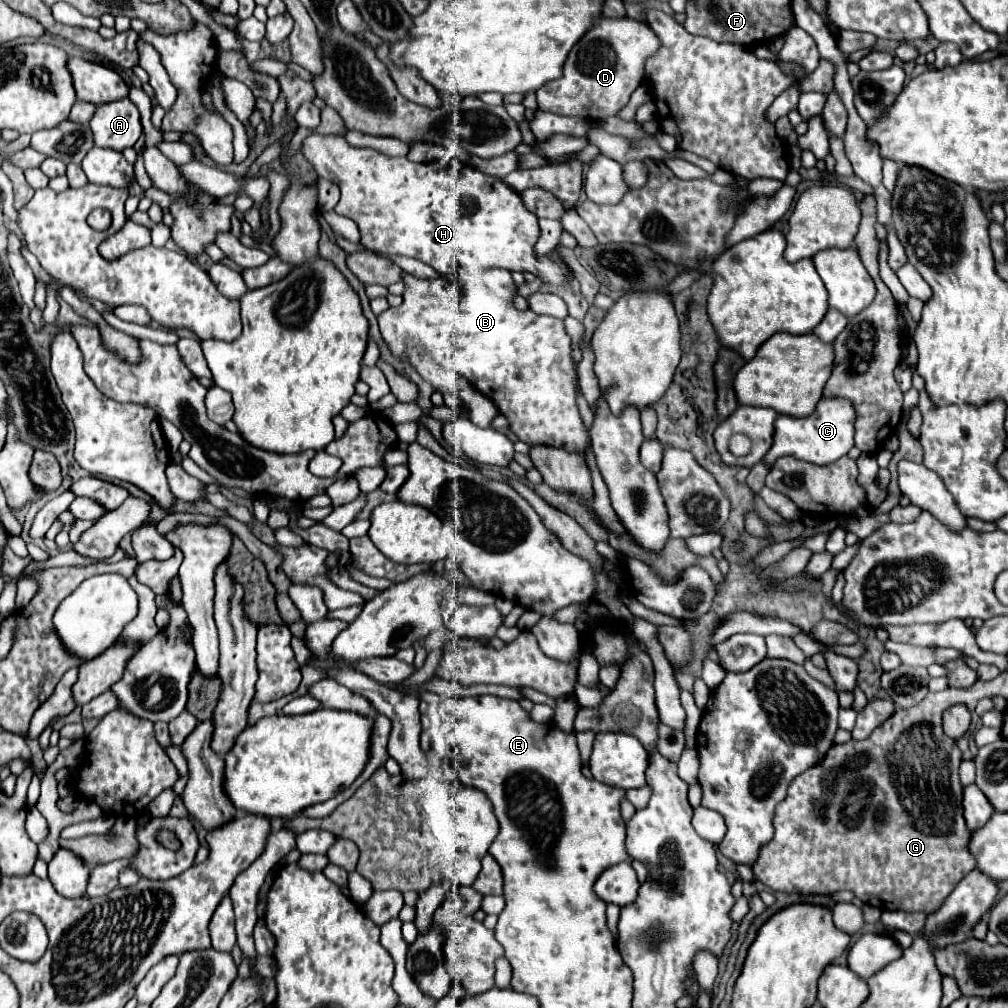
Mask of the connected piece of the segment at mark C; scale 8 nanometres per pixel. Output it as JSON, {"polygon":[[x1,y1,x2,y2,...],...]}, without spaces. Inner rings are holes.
{"polygon":[[822,397,816,411,802,419,780,415,776,419,774,445,766,453,764,463,768,465,768,469,772,469,774,461,782,455,792,455,814,465,834,463,854,447,854,419,856,419,854,405,850,399,844,397]]}

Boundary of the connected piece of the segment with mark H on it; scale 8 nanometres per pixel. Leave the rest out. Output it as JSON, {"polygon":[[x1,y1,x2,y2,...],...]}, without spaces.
{"polygon":[[312,133,302,141,302,153,314,167,318,177,336,183,342,191,336,213,352,219,362,235,362,245,380,253,398,253,414,257,436,269,440,275,450,271,468,269,482,271,488,267,500,267,508,271,530,271,548,283,564,285,570,279,570,271,560,265,554,253,538,259,534,255,534,243,538,241,538,217,524,209,522,199,516,191,504,185,472,165,456,161,454,165,434,163,410,163,406,157,390,159,374,149,358,149,346,143,344,135,320,135]]}

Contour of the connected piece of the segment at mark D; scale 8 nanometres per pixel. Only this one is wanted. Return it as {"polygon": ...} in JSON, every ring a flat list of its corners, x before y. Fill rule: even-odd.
{"polygon":[[594,17,592,27,568,53,562,67,562,77,542,85,536,91,538,109,556,115,576,115,592,121,618,115,634,89,644,81,644,61,656,51,656,47,658,37,642,21,630,17]]}

